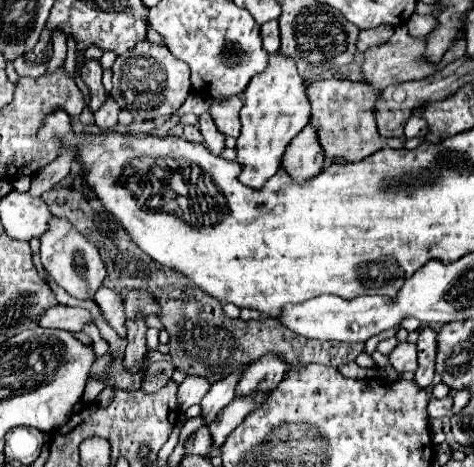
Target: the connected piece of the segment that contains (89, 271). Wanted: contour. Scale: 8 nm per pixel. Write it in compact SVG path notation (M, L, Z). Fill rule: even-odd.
M56 216L50 220L50 230L40 238L40 242L42 242L40 246L42 266L50 274L50 278L74 298L82 300L92 298L106 276L106 268L100 260L98 248L90 244L66 218L56 218ZM78 260L82 260L82 264L78 264Z

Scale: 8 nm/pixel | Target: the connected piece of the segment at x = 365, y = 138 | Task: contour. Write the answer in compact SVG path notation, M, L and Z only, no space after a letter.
M316 80L308 84L308 100L312 104L312 122L318 130L318 138L324 150L324 156L332 162L350 162L362 160L386 146L404 148L406 138L382 138L374 122L374 102L378 100L378 90L370 90L366 82L350 80Z

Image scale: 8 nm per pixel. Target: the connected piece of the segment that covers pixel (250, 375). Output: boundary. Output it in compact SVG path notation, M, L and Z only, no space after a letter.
M262 358L262 362L254 362L254 366L250 366L242 374L236 394L246 396L246 394L254 392L256 388L260 388L264 392L274 390L286 370L288 370L288 366L282 362L282 358Z

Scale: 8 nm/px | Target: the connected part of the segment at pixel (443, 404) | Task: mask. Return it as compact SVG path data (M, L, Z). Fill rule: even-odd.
M446 396L442 400L436 400L436 398L430 398L430 406L428 406L428 418L434 420L434 418L442 418L450 412L452 408L452 398Z

